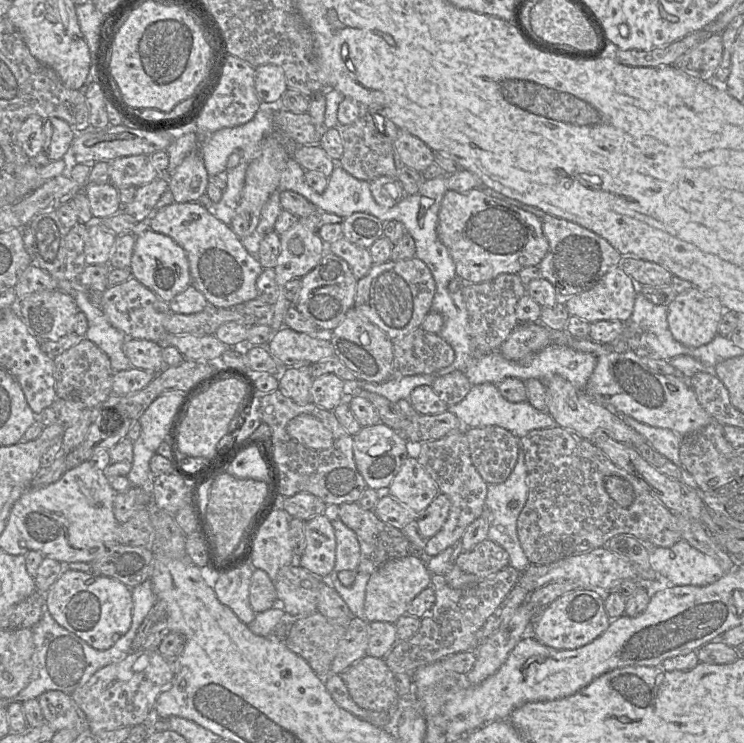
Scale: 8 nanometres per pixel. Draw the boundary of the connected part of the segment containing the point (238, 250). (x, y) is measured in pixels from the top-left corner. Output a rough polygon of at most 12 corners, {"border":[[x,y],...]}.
{"border":[[197,202],[149,228],[186,252],[191,285],[222,308],[258,297],[263,267]]}

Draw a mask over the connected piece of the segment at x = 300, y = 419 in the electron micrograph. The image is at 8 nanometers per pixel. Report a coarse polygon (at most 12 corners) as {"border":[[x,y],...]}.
{"border":[[300,414],[287,433],[302,445],[323,450],[332,432],[317,418]]}

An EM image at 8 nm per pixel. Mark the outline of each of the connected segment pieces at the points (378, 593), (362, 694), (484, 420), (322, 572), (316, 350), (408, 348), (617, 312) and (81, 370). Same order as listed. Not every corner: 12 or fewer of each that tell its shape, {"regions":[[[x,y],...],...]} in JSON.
{"regions":[[[418,555],[388,560],[366,585],[368,622],[394,624],[430,586]],[[365,655],[339,675],[360,708],[396,708],[394,673]],[[492,383],[448,406],[464,428],[499,426],[518,438],[556,421]],[[324,514],[304,522],[299,566],[318,578],[333,570],[334,528]],[[287,326],[267,350],[282,368],[334,355],[328,338]],[[439,334],[393,340],[390,378],[431,374],[455,360]],[[617,266],[562,301],[590,324],[627,322],[638,285]],[[89,339],[53,359],[56,397],[96,408],[112,393],[110,359]]]}

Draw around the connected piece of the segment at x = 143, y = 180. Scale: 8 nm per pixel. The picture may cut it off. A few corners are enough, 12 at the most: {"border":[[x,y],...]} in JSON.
{"border":[[149,155],[109,161],[117,189],[148,184],[161,173]]}

